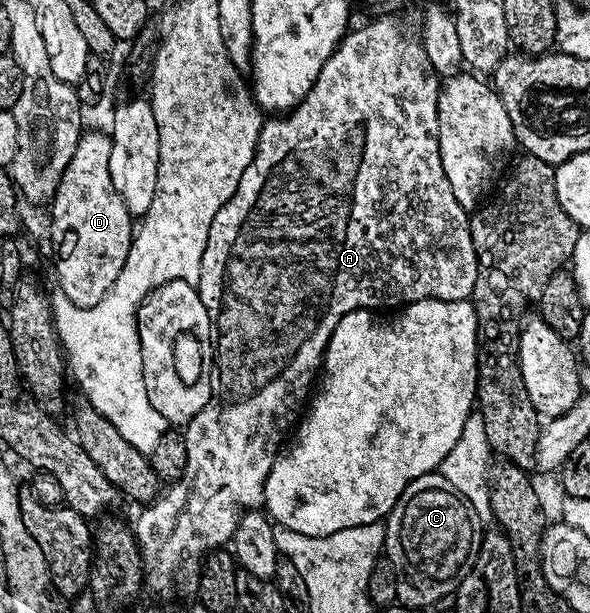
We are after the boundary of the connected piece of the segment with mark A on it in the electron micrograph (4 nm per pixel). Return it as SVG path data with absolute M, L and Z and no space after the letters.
M396 18L374 19L377 19L374 23L369 23L366 27L354 26L346 34L331 53L331 57L327 57L323 69L319 69L315 85L311 85L309 92L296 107L288 113L266 118L262 122L257 152L251 165L247 165L245 172L239 175L239 185L235 193L227 201L227 205L223 205L223 209L215 213L215 221L211 221L211 233L203 249L201 272L195 280L195 286L203 305L207 305L207 313L215 332L215 394L199 414L184 424L187 465L183 473L176 481L170 482L152 503L140 508L141 516L135 522L137 547L141 551L143 583L157 595L171 594L176 583L181 583L183 590L192 592L201 580L201 565L205 556L210 551L224 548L232 540L237 523L246 509L257 509L264 504L265 482L282 450L281 438L290 434L307 403L307 395L305 399L301 391L314 386L335 325L339 325L339 321L343 321L347 313L366 309L397 309L404 304L424 299L459 301L469 299L473 294L477 276L477 254L469 232L471 219L463 205L455 201L455 193L451 193L451 185L447 185L447 173L443 173L443 161L439 157L437 102L442 80L433 70L420 38L413 36L412 39L409 35L401 35L400 25L393 20Z

